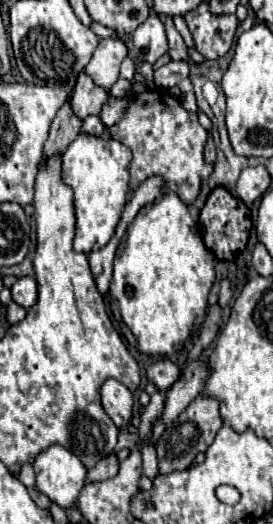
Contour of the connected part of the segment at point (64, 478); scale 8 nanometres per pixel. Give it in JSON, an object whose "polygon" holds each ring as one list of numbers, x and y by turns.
{"polygon":[[51,446,33,462,37,488,57,506,75,508,79,492,85,484,85,466,63,446]]}

